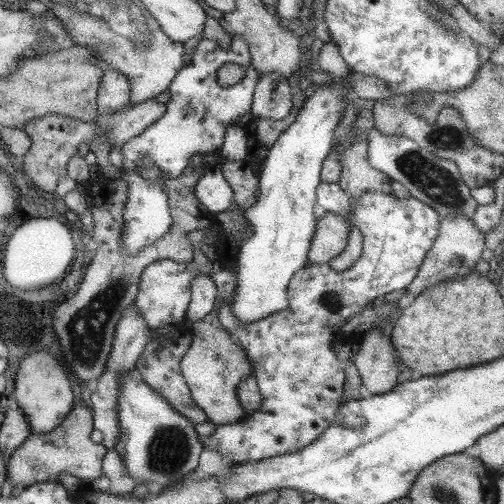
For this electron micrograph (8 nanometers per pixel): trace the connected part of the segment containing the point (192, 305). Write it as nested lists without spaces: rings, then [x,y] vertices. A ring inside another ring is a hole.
[[[198,273],[192,278],[190,286],[190,301],[184,314],[184,320],[193,325],[207,316],[216,303],[216,288],[210,277]]]

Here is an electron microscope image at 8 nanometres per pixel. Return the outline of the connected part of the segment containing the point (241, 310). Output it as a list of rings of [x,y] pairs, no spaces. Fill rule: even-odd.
[[[345,78],[333,79],[325,83],[325,87],[316,89],[304,100],[302,107],[297,112],[295,120],[269,147],[264,162],[259,167],[258,185],[259,194],[255,204],[242,211],[247,224],[252,227],[252,233],[244,240],[237,251],[236,285],[232,303],[229,308],[240,324],[260,321],[270,314],[282,311],[288,303],[286,286],[291,277],[307,262],[307,253],[310,247],[312,234],[316,229],[316,187],[320,183],[320,170],[323,159],[332,149],[334,130],[339,126],[343,116],[344,106],[351,101],[353,92],[350,92],[350,80]]]

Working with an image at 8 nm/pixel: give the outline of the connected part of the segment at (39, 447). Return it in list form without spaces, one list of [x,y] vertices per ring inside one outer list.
[[[81,399],[80,404],[73,405],[71,411],[65,416],[63,422],[49,432],[38,432],[30,435],[19,445],[7,462],[6,480],[13,486],[21,488],[31,486],[36,482],[58,481],[59,474],[71,474],[80,480],[92,481],[103,475],[101,463],[107,452],[101,444],[94,444],[89,439],[92,427],[91,408],[85,405]]]

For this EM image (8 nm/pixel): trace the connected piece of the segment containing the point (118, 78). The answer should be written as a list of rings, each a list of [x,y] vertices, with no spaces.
[[[108,68],[100,78],[96,96],[99,116],[125,109],[130,102],[130,84],[118,68]]]

